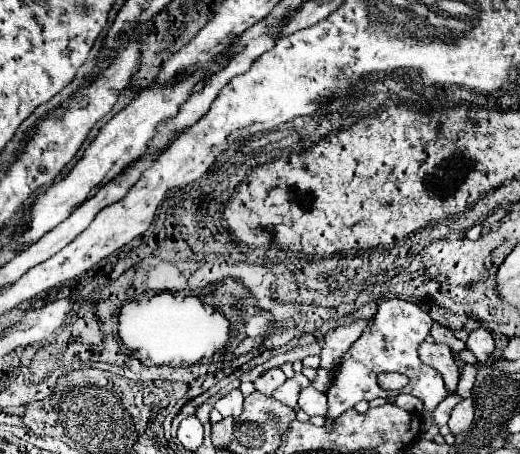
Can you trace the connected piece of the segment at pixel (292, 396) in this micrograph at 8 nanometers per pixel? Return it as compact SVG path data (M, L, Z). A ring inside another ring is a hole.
M297 373L293 379L287 379L275 393L273 397L279 399L283 405L289 405L293 409L297 409L297 399L299 399L299 391L305 389L311 381L303 375L303 373Z

